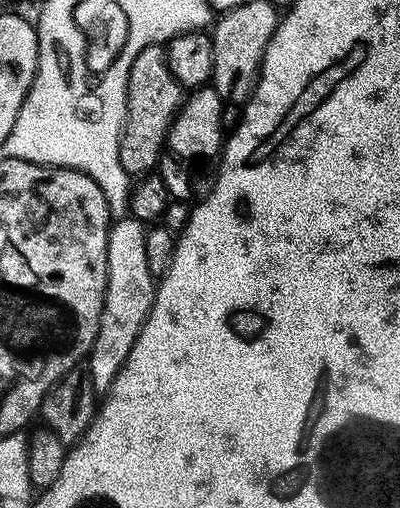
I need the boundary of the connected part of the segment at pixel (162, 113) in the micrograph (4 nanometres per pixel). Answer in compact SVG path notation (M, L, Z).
M148 44L137 55L135 62L131 62L127 78L125 126L121 129L119 158L123 170L127 170L130 177L140 178L158 167L165 152L165 139L169 137L173 117L177 115L182 103L183 89L167 66L165 48L159 44Z

